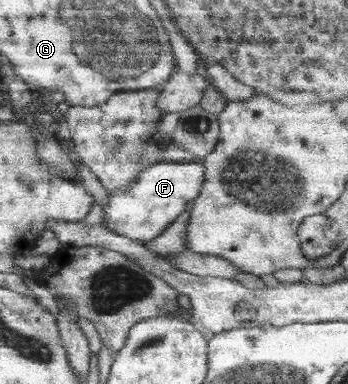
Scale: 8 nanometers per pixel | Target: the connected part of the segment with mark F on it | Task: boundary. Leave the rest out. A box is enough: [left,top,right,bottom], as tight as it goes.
[103,161,206,241]

